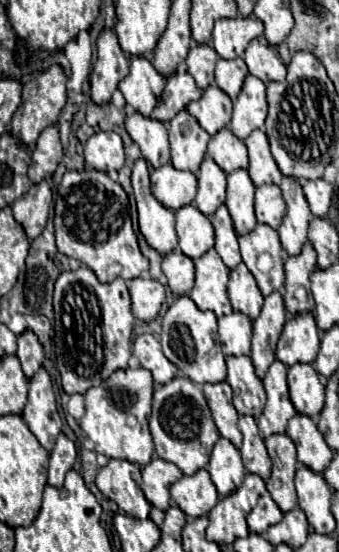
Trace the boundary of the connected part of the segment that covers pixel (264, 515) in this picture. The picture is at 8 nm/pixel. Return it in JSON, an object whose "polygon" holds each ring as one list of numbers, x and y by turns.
{"polygon":[[265,492,257,506,247,514,247,524,249,524,249,530,251,532,257,532,257,534,265,534,267,528,271,524,277,524,279,520,283,518,283,512,279,510,279,506,273,502,273,498]]}

